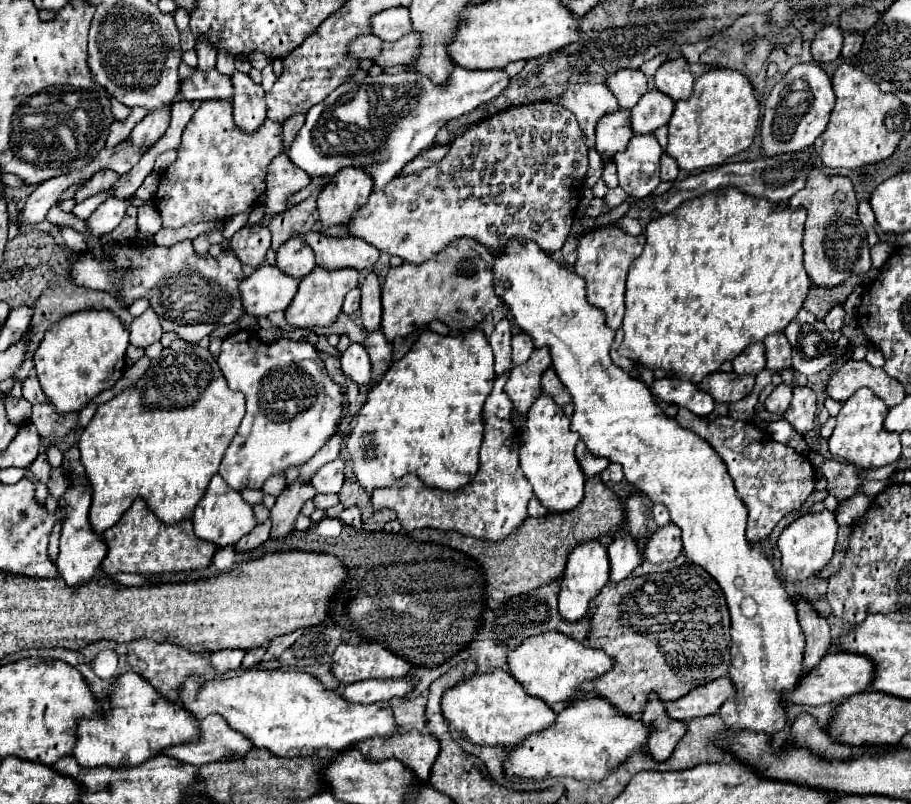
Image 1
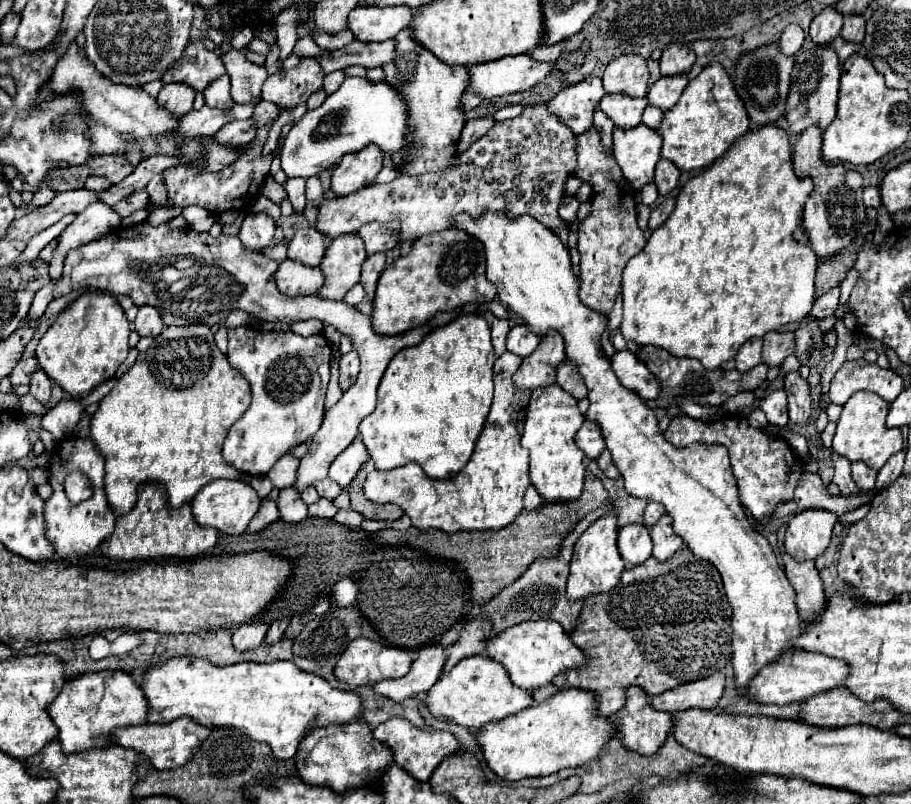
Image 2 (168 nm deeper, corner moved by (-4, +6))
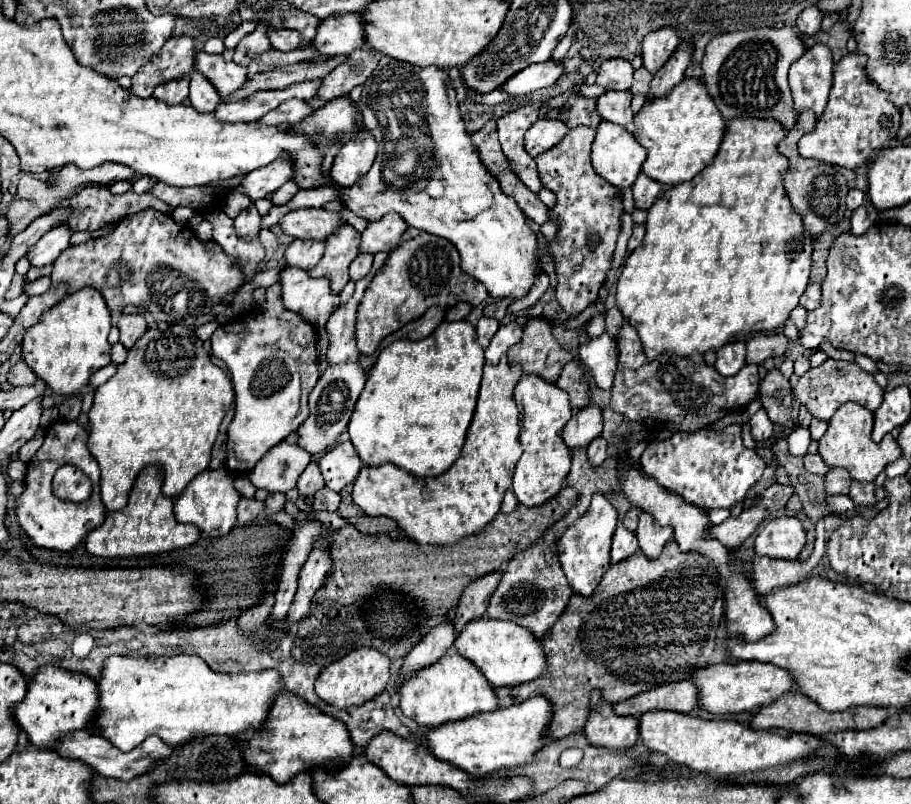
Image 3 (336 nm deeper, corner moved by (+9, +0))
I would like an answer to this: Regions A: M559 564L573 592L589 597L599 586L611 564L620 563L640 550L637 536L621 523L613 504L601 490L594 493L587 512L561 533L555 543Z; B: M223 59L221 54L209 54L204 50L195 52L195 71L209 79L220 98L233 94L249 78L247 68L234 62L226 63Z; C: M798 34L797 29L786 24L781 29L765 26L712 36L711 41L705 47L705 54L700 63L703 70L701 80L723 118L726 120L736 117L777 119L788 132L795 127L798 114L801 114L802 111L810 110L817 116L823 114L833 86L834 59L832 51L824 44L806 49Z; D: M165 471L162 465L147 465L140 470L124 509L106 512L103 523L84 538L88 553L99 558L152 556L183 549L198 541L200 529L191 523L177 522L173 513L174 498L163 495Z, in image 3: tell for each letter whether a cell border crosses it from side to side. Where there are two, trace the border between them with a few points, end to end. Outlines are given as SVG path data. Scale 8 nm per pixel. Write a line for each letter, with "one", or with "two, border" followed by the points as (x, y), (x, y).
A: two, border (620, 523), (616, 526), (611, 538), (609, 559), (612, 563)
B: one
C: two, border (807, 49), (789, 68), (787, 75), (794, 110), (797, 114)
D: one

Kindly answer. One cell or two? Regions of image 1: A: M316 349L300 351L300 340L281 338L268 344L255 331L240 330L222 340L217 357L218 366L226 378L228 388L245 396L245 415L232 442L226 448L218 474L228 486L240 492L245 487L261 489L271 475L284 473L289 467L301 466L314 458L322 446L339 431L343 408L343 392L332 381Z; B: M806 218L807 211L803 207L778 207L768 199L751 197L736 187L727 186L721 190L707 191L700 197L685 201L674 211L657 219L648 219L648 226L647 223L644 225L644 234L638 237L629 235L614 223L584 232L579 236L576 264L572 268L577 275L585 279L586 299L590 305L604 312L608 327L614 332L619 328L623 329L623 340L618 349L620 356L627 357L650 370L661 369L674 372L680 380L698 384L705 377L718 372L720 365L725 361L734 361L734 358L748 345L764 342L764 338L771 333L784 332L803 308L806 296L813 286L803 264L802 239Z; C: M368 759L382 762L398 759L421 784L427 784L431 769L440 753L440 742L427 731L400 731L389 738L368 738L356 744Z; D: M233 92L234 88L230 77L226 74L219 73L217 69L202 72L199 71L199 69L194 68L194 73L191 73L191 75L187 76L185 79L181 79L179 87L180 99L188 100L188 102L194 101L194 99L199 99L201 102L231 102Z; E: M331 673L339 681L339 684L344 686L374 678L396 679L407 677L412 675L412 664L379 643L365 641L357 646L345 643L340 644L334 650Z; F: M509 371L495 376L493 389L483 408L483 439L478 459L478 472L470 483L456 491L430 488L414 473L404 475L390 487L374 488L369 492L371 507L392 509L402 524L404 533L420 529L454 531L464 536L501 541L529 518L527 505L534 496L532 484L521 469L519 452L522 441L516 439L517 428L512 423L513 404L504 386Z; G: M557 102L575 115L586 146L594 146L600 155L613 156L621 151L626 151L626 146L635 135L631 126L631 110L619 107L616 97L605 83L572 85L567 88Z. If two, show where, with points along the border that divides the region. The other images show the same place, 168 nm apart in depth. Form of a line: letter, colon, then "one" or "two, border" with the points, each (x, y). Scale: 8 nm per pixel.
A: one
B: two, border (644, 233), (644, 246), (629, 265), (626, 273), (624, 311), (621, 327)
C: one
D: one
E: one
F: one
G: two, border (621, 108), (604, 114), (596, 122), (593, 145)

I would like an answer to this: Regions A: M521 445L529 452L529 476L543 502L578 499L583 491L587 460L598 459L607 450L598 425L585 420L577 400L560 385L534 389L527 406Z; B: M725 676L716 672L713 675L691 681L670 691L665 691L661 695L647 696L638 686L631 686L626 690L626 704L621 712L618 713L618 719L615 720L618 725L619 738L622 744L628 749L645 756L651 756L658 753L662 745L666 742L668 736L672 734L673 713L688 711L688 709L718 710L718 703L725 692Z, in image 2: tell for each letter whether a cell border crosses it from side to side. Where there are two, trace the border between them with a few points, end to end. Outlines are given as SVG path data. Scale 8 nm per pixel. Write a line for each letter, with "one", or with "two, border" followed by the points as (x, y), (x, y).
A: two, border (585, 420), (575, 433), (574, 442), (584, 454), (586, 460)
B: two, border (650, 697), (648, 700), (655, 708), (672, 714)

